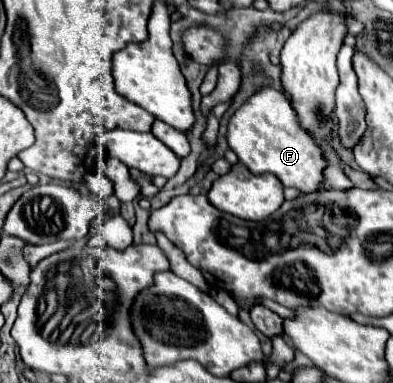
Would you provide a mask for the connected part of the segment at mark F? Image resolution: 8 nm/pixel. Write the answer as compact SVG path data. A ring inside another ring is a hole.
M261 88L231 116L227 140L239 162L247 166L251 174L275 174L283 186L297 188L301 194L329 188L323 178L323 170L327 168L323 150L311 140L311 134L299 126L287 96L275 88Z

